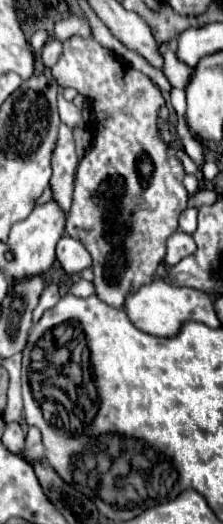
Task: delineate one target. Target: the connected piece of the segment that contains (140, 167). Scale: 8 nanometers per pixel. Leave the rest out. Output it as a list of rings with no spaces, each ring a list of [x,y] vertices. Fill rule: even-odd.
[[[73,35],[63,41],[63,55],[51,69],[55,81],[63,87],[73,87],[91,101],[91,111],[95,113],[93,125],[93,147],[87,151],[77,167],[73,205],[67,217],[67,233],[79,239],[93,257],[95,273],[95,295],[115,307],[123,309],[125,297],[135,293],[139,287],[153,281],[157,265],[165,257],[165,241],[177,231],[179,213],[187,209],[187,191],[183,187],[185,169],[175,155],[175,147],[165,145],[157,129],[157,111],[165,105],[159,87],[141,71],[125,65],[115,57],[113,51],[99,45],[93,37]]]

